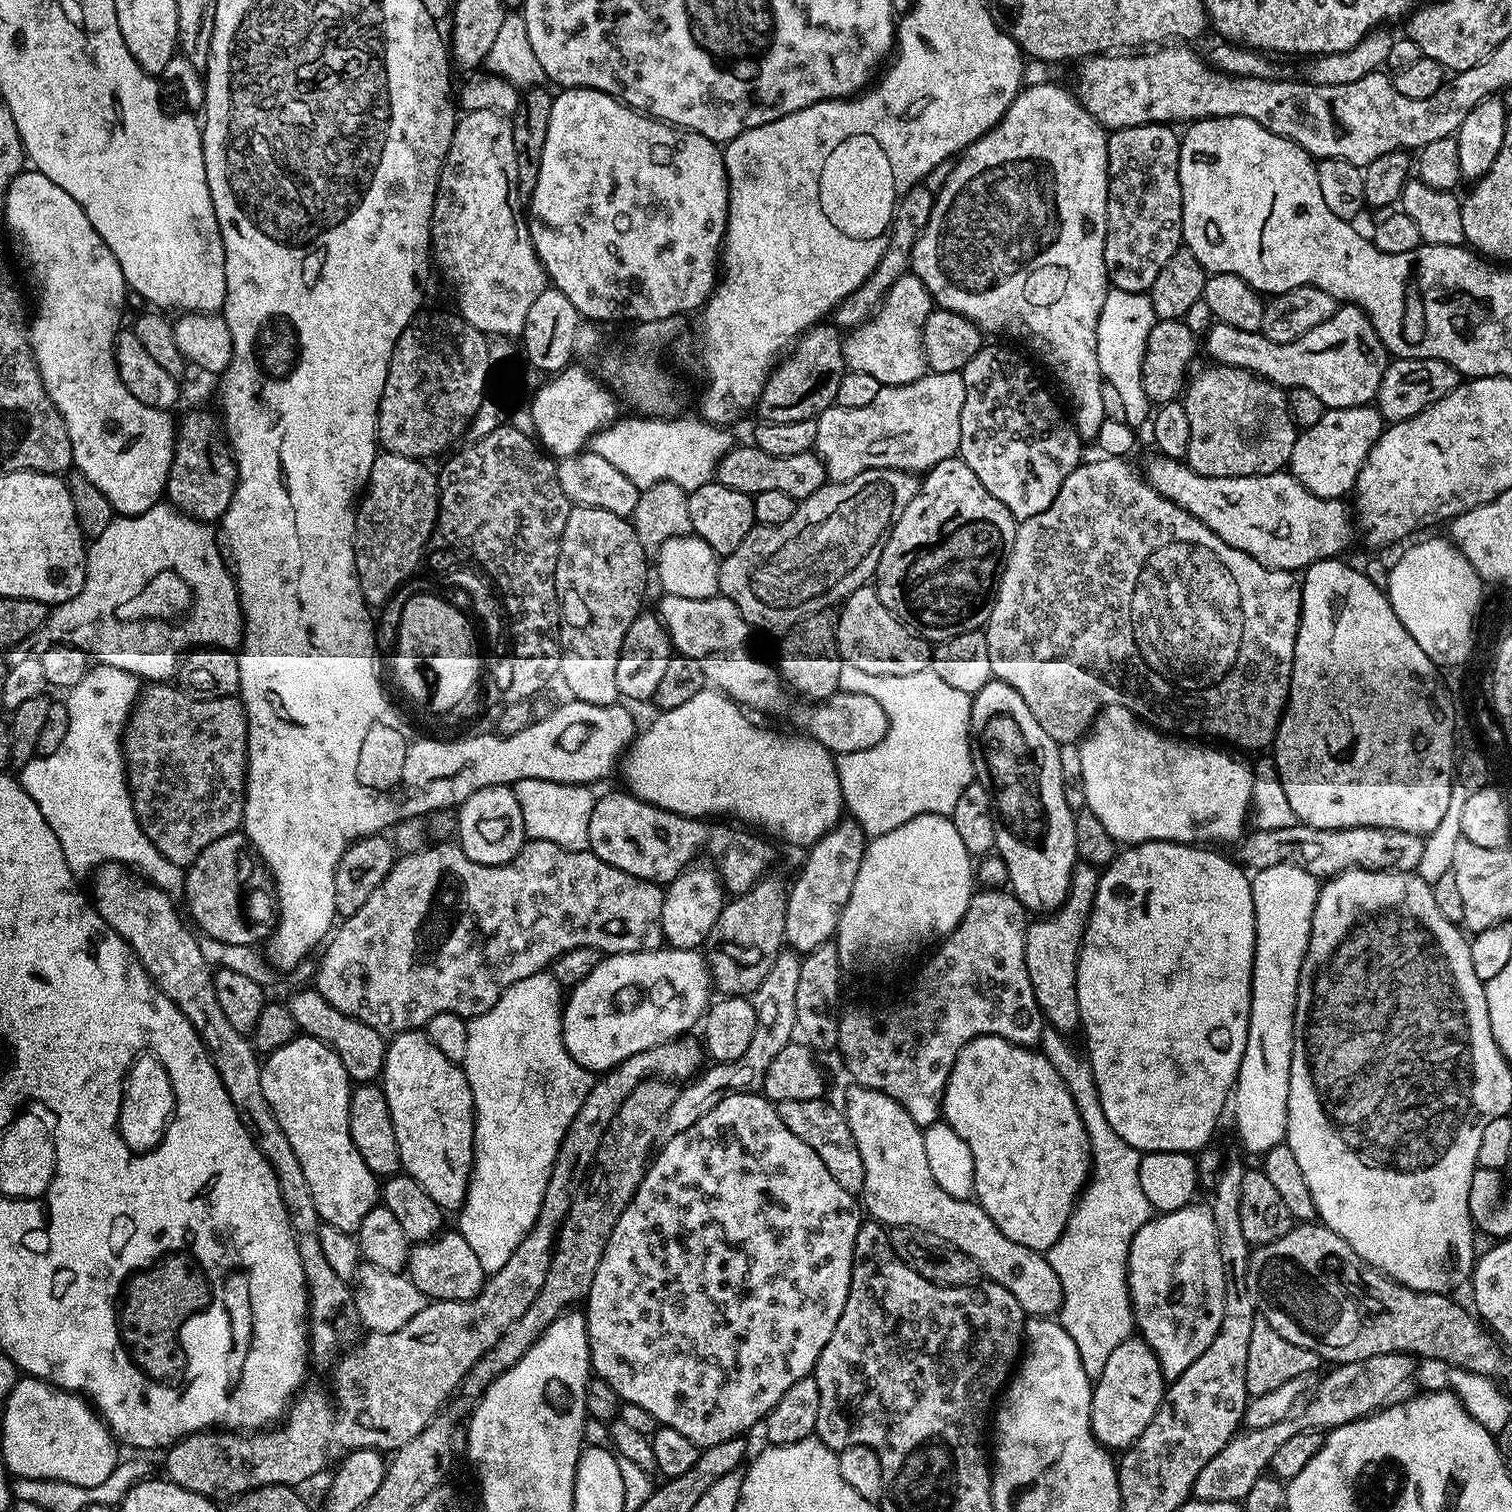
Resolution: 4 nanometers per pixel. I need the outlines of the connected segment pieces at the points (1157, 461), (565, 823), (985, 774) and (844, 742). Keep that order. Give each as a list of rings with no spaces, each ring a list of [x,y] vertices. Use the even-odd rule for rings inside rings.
[[[1153,455],[1146,479],[1170,502],[1186,510],[1222,542],[1242,550],[1267,568],[1293,574],[1314,563],[1339,557],[1354,536],[1354,516],[1343,499],[1323,500],[1302,486],[1287,470],[1265,476],[1210,478],[1169,456]]]
[[[526,778],[511,785],[518,798],[518,810],[522,810],[524,835],[528,840],[554,842],[566,850],[587,852],[590,814],[598,799],[591,787],[582,784],[559,784],[542,778]]]
[[[999,678],[986,682],[986,686],[972,696],[968,739],[975,783],[989,788],[992,810],[996,813],[995,851],[1004,860],[1012,895],[1024,903],[1029,913],[1056,911],[1068,893],[1072,867],[1078,863],[1074,842],[1074,809],[1066,806],[1066,794],[1062,794],[1062,766],[1058,762],[1060,745],[1050,738],[1050,734],[1046,734],[1046,730],[1042,730],[1042,726],[1038,726],[1038,718],[1030,714],[1030,706],[1026,706],[1024,696],[1016,685],[1007,684]]]
[[[837,691],[835,696],[813,703],[801,714],[800,724],[808,731],[805,733],[811,739],[816,740],[833,754],[839,752],[863,754],[866,750],[878,746],[878,742],[886,738],[888,729],[886,710],[882,710],[882,706],[874,702],[874,698],[861,692]]]

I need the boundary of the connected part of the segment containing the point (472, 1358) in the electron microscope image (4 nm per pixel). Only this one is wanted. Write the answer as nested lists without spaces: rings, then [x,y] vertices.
[[[685,1034],[674,1040],[667,1040],[664,1044],[656,1043],[650,1050],[642,1050],[626,1058],[618,1066],[593,1079],[590,1094],[586,1094],[586,1102],[578,1106],[578,1114],[574,1114],[558,1146],[558,1154],[554,1158],[546,1194],[542,1194],[542,1206],[538,1210],[534,1226],[526,1234],[526,1238],[518,1242],[514,1254],[510,1254],[506,1261],[506,1266],[485,1279],[484,1289],[475,1298],[432,1300],[425,1303],[424,1308],[418,1310],[418,1314],[414,1314],[414,1318],[410,1318],[406,1326],[402,1326],[402,1330],[368,1332],[351,1351],[335,1361],[337,1364],[332,1372],[332,1388],[336,1391],[336,1409],[332,1409],[331,1402],[322,1393],[301,1391],[291,1401],[283,1417],[284,1428],[276,1426],[271,1430],[252,1430],[247,1434],[240,1430],[205,1430],[177,1440],[166,1452],[168,1457],[164,1460],[164,1468],[168,1471],[165,1472],[167,1479],[194,1494],[202,1494],[207,1500],[228,1502],[251,1488],[275,1484],[301,1486],[307,1480],[314,1479],[331,1460],[339,1461],[355,1448],[395,1450],[406,1446],[406,1442],[410,1442],[414,1434],[422,1434],[424,1427],[434,1417],[439,1416],[445,1405],[457,1395],[458,1389],[464,1383],[464,1375],[472,1369],[474,1362],[478,1362],[478,1358],[482,1358],[482,1354],[486,1354],[486,1350],[490,1350],[490,1346],[494,1346],[494,1342],[498,1342],[498,1338],[502,1338],[502,1334],[506,1334],[506,1330],[510,1330],[510,1326],[514,1326],[514,1322],[518,1322],[522,1314],[526,1314],[530,1302],[538,1298],[542,1282],[546,1282],[546,1270],[550,1270],[552,1250],[556,1246],[556,1236],[560,1233],[562,1222],[574,1198],[583,1188],[584,1181],[588,1179],[589,1172],[593,1171],[600,1139],[618,1114],[624,1099],[634,1090],[634,1086],[653,1078],[669,1082],[688,1082],[705,1067],[706,1049],[694,1037],[695,1035]]]

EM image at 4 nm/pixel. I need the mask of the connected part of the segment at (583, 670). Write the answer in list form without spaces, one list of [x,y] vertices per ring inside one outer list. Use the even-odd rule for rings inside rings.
[[[575,505],[572,513],[566,518],[566,530],[562,530],[560,539],[560,553],[558,554],[558,566],[556,567],[556,595],[560,598],[560,674],[559,679],[564,680],[566,687],[572,691],[571,695],[582,702],[590,702],[594,706],[606,706],[617,703],[621,699],[618,690],[618,654],[622,650],[622,642],[626,638],[626,630],[630,630],[630,622],[639,616],[642,611],[640,603],[644,600],[644,591],[648,588],[648,576],[650,580],[650,560],[649,553],[638,542],[638,534],[634,530],[631,519],[610,514],[610,510],[605,508],[595,508],[594,506]]]

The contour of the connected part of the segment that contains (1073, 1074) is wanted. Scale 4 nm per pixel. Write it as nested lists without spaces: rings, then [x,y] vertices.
[[[1048,1026],[1040,1035],[1038,1048],[1044,1053],[1050,1066],[1058,1070],[1058,1078],[1066,1082],[1066,1090],[1070,1090],[1070,1098],[1074,1098],[1088,1135],[1092,1166],[1088,1182],[1077,1199],[1076,1207],[1072,1209],[1063,1234],[1058,1238],[1056,1245],[1048,1249],[1046,1255],[1054,1274],[1058,1274],[1058,1282],[1062,1282],[1064,1301],[1060,1304],[1058,1319],[1066,1334],[1074,1338],[1074,1346],[1078,1346],[1082,1370],[1086,1370],[1088,1379],[1095,1382],[1102,1370],[1106,1370],[1106,1361],[1110,1359],[1110,1354],[1114,1354],[1116,1347],[1122,1346],[1122,1342],[1133,1335],[1132,1297],[1128,1295],[1128,1251],[1134,1234],[1138,1234],[1138,1230],[1142,1230],[1142,1226],[1146,1226],[1146,1222],[1152,1219],[1154,1209],[1146,1199],[1142,1182],[1138,1178],[1141,1152],[1124,1141],[1118,1130],[1114,1130],[1114,1126],[1110,1126],[1106,1110],[1102,1110],[1102,1102],[1098,1098],[1098,1086],[1094,1082],[1092,1068],[1081,1053],[1079,1056],[1072,1049],[1068,1040],[1071,1039],[1065,1033],[1057,1032],[1055,1028]]]

